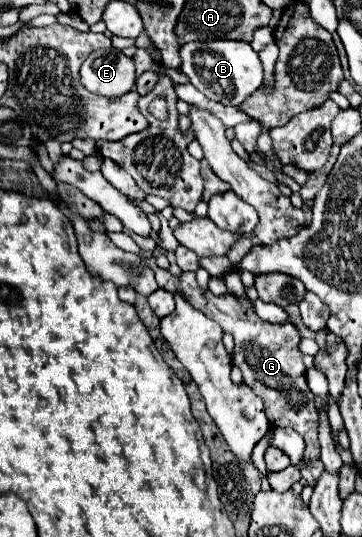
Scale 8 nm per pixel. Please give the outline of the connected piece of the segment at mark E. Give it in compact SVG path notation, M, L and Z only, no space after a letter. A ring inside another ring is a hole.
M95 50L81 64L81 84L99 96L117 98L135 84L135 66L121 50Z

